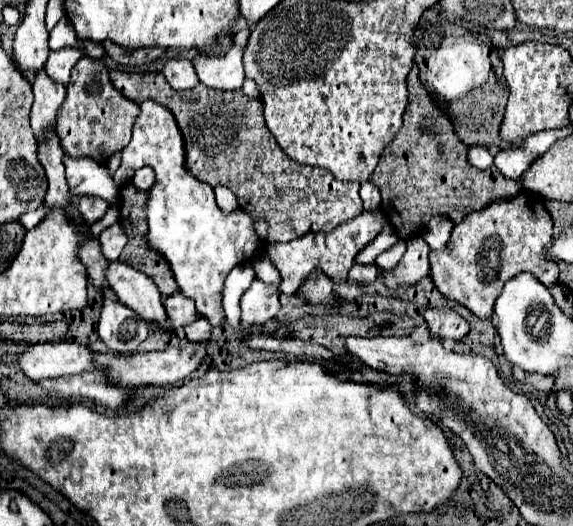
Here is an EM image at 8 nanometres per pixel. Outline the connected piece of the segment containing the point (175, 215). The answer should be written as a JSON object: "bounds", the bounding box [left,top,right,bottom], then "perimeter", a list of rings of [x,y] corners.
{"bounds":[114,101,264,327],"perimeter":[[[144,101],[134,123],[132,141],[122,151],[122,163],[114,173],[118,185],[134,177],[136,169],[150,165],[156,171],[156,183],[148,199],[148,243],[170,263],[180,293],[196,301],[196,311],[218,327],[226,321],[222,307],[222,289],[228,273],[242,261],[248,261],[264,247],[256,233],[254,215],[242,207],[222,211],[216,205],[214,189],[196,179],[186,167],[186,145],[172,111],[156,101]]]}

